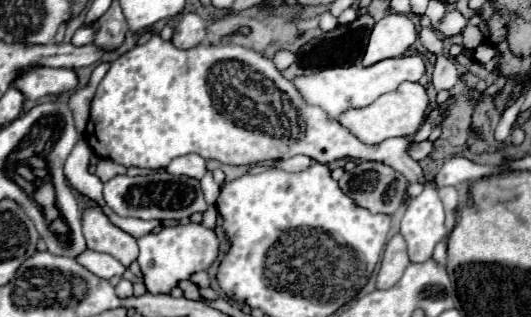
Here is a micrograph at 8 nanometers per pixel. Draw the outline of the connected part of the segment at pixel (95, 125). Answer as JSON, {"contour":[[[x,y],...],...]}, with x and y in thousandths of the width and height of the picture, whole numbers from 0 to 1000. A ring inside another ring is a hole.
{"contour":[[[288,114],[277,139],[254,145],[217,196],[202,221],[190,252],[179,309],[171,322],[164,416],[164,454],[175,467],[179,492],[213,505],[235,530],[311,530],[326,498],[345,486],[375,486],[386,505],[409,505],[416,517],[435,524],[480,524],[488,511],[514,511],[548,498],[559,486],[582,492],[593,511],[616,517],[638,498],[653,505],[706,505],[740,524],[751,536],[770,574],[797,574],[804,593],[782,618],[766,669],[755,694],[755,738],[766,763],[770,820],[774,826],[804,826],[815,801],[823,763],[842,751],[838,713],[838,656],[819,593],[797,562],[793,524],[766,492],[766,435],[736,435],[718,454],[684,454],[672,429],[665,429],[653,404],[646,404],[635,379],[620,372],[601,334],[586,334],[571,315],[567,290],[556,278],[548,252],[540,252],[514,202],[514,189],[495,170],[461,151],[443,132],[412,132],[412,139],[375,139],[356,158],[330,151],[318,126],[303,114]]]}

